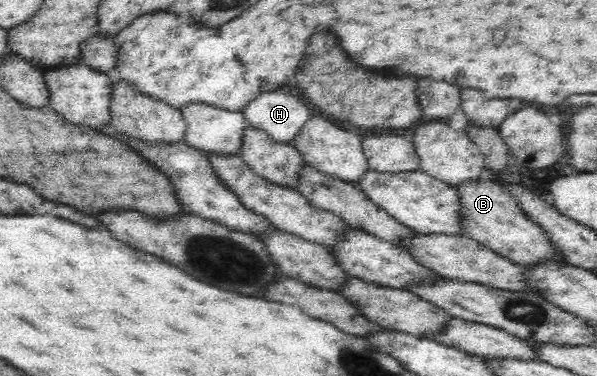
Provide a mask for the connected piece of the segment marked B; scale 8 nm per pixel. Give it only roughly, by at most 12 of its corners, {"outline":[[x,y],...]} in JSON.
{"outline":[[460,182],[460,235],[519,266],[556,254],[514,196]]}

